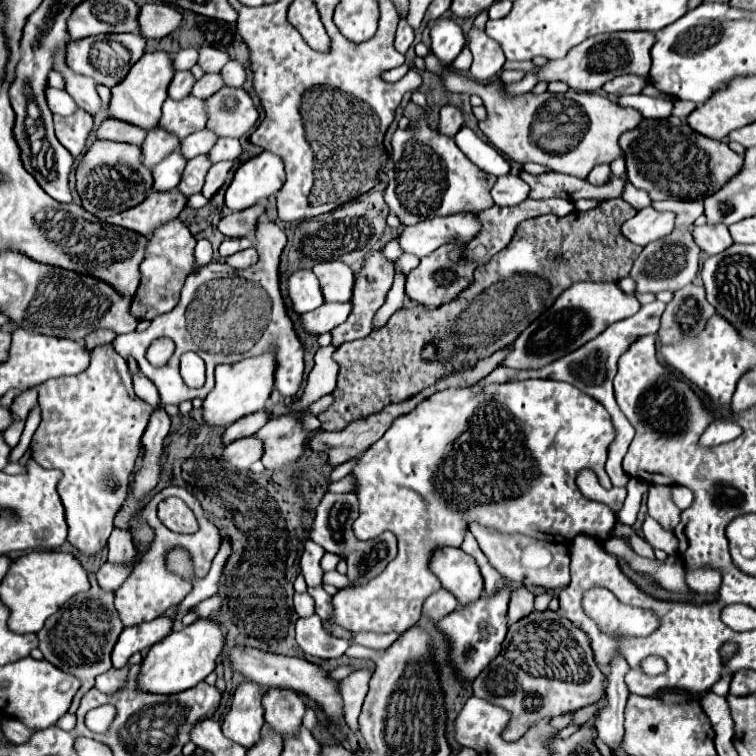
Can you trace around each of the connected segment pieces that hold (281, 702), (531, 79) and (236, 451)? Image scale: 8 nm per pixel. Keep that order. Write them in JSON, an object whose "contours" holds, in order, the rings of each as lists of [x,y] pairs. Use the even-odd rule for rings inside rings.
{"contours":[[[[268,688],[262,704],[266,710],[266,724],[272,728],[274,734],[278,734],[282,740],[298,736],[306,706],[296,692]]],[[[528,72],[520,82],[514,82],[514,84],[506,84],[506,88],[512,92],[512,94],[522,94],[522,92],[530,92],[534,86],[538,84],[538,74],[536,72]]],[[[246,436],[244,440],[234,440],[224,448],[224,458],[238,470],[248,470],[252,462],[260,460],[264,452],[264,444],[260,444],[260,438]]]]}

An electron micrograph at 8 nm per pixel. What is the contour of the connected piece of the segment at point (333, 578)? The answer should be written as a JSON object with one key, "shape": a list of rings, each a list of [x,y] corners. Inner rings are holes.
{"shape":[[[334,570],[334,572],[326,572],[326,574],[324,574],[324,584],[332,584],[332,586],[336,586],[336,588],[348,588],[350,580],[348,580],[348,576],[342,576],[342,574],[338,574],[338,572]]]}

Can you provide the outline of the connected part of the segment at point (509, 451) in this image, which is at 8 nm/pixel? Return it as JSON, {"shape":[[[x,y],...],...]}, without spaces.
{"shape":[[[520,380],[520,382],[504,382],[504,384],[490,384],[490,386],[480,386],[476,382],[476,384],[464,386],[464,388],[448,388],[448,390],[432,394],[428,400],[420,402],[412,412],[398,416],[392,422],[392,426],[386,430],[386,434],[358,458],[358,462],[352,470],[358,484],[360,484],[360,488],[356,492],[360,498],[360,516],[354,522],[354,534],[358,536],[359,540],[365,541],[376,538],[384,530],[392,530],[398,536],[398,556],[386,566],[386,570],[380,576],[372,578],[368,584],[354,586],[348,590],[338,590],[338,594],[332,600],[332,604],[334,604],[332,616],[322,622],[324,630],[328,634],[332,634],[332,626],[340,626],[352,634],[360,634],[360,632],[378,632],[378,634],[380,632],[396,632],[396,634],[402,634],[402,632],[406,632],[410,626],[414,626],[420,620],[420,610],[422,610],[424,600],[440,588],[438,578],[428,570],[432,548],[436,548],[436,546],[460,547],[460,544],[464,542],[464,536],[468,532],[470,522],[494,526],[498,532],[504,532],[504,534],[522,534],[522,536],[530,536],[536,540],[548,540],[548,542],[568,544],[578,534],[592,534],[594,538],[604,542],[616,524],[616,514],[606,504],[588,500],[580,494],[580,490],[576,486],[576,472],[580,468],[590,468],[596,472],[596,476],[600,476],[600,484],[604,488],[612,488],[612,482],[610,482],[608,474],[604,472],[604,462],[608,456],[608,444],[612,444],[614,436],[616,436],[616,430],[612,428],[612,420],[608,416],[608,410],[600,402],[592,400],[588,394],[580,392],[572,384],[556,382],[556,380]]]}

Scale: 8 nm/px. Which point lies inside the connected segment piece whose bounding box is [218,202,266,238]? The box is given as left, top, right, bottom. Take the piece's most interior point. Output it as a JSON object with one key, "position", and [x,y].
{"position":[239,224]}

